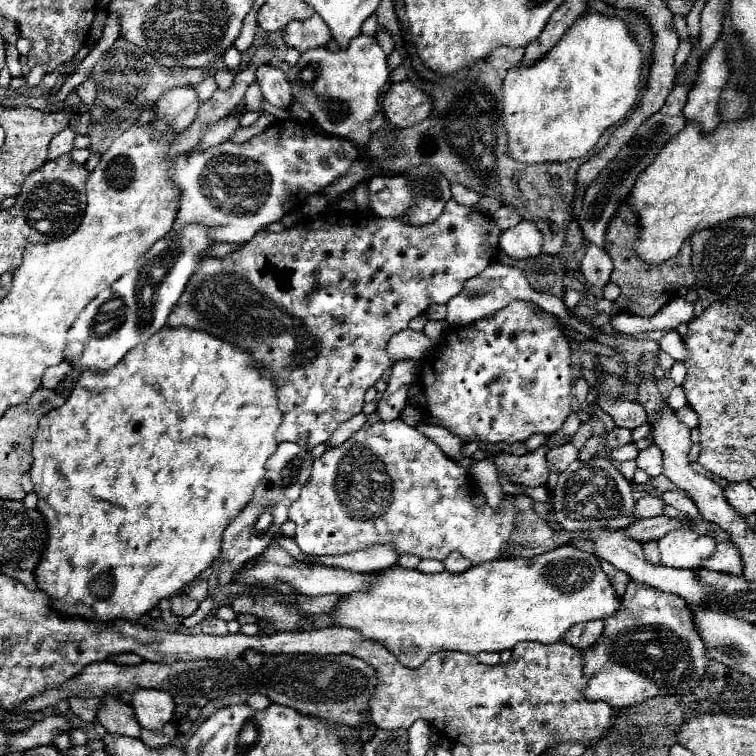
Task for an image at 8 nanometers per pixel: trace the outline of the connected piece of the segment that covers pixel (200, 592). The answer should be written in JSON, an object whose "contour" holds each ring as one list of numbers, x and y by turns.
{"contour":[[201,580,201,582,195,582,191,588,187,588,187,592,185,592,189,598,193,598,193,600,197,600,197,602,201,602,201,600,205,600,207,598,207,582,205,580]]}

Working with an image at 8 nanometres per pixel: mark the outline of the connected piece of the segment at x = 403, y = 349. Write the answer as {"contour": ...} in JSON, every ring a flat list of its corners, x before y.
{"contour":[[401,330,399,334,395,334,395,338,391,338,391,342,387,344,387,352,391,354,391,360,405,360,405,358,425,358,433,348,431,338,425,338,423,332,415,332,415,330]]}

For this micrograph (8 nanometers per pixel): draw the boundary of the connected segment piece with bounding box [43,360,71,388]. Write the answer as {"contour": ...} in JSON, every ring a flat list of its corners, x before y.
{"contour":[[65,360,63,364,59,366,53,366,49,368,45,374,43,374,43,388,55,388,59,384,59,380,63,380,63,376,71,370,71,364]]}

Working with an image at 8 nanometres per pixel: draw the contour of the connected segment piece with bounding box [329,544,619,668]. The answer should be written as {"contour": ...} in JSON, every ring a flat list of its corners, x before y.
{"contour":[[569,544,533,558,503,558,503,562,489,560,479,566,471,566,461,574,421,574,419,570,395,564,387,570,375,572,369,582,367,590,343,596,329,616,335,626,353,628,363,634,363,638,385,644,387,650,409,668,419,668,437,650,479,654,483,650,513,650,513,646,523,640,551,644,561,640,569,626,611,616,619,606,619,598,615,596,607,574,601,570,599,558]]}

